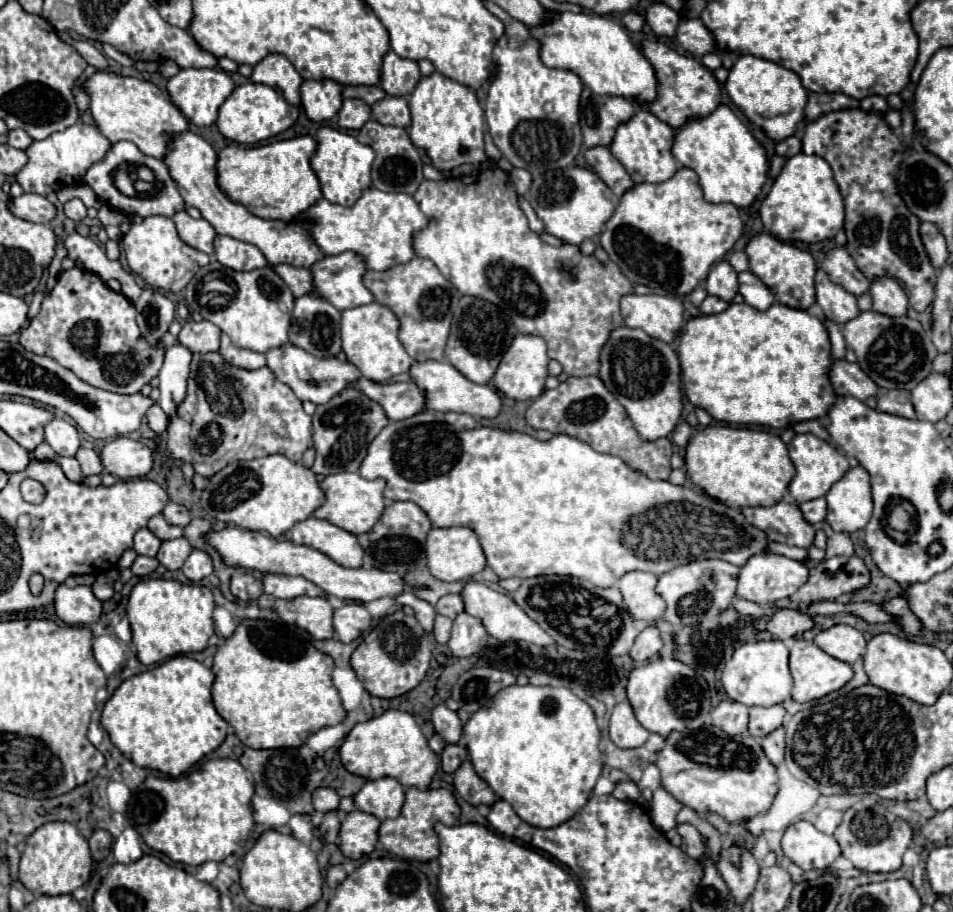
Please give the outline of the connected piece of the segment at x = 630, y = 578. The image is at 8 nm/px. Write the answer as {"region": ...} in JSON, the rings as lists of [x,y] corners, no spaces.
{"region":[[[630,572],[618,582],[624,604],[638,620],[658,620],[666,612],[666,602],[656,592],[658,576],[652,572]]]}

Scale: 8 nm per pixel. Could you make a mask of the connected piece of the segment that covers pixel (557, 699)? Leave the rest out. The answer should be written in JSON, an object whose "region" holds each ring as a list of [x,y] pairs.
{"region":[[[508,686],[494,694],[494,698],[488,698],[486,704],[470,716],[464,724],[464,738],[476,774],[488,782],[496,796],[510,802],[524,822],[538,828],[550,828],[570,820],[588,802],[602,772],[602,754],[598,748],[600,730],[594,712],[568,688]]]}

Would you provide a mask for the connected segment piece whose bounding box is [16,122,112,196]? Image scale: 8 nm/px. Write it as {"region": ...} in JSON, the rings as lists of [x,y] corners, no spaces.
{"region":[[[76,122],[74,126],[66,128],[64,132],[54,132],[50,138],[32,142],[26,150],[28,164],[16,174],[16,182],[24,188],[24,192],[34,192],[46,196],[56,192],[62,186],[82,182],[86,170],[100,162],[106,152],[112,148],[112,142],[102,136],[98,126],[88,126],[84,122]]]}

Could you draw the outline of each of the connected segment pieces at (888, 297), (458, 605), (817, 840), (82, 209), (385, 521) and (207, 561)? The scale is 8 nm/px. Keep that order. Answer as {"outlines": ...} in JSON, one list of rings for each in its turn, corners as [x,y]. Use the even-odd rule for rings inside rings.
{"outlines":[[[[890,276],[874,278],[870,282],[870,292],[874,300],[874,310],[880,314],[890,314],[896,318],[898,314],[906,314],[908,310],[908,296],[904,288]]],[[[448,594],[448,596],[442,596],[436,604],[436,612],[442,614],[442,616],[448,616],[448,618],[456,618],[460,612],[464,612],[464,600],[462,596],[458,594]]],[[[810,822],[792,824],[784,832],[782,850],[802,870],[824,870],[840,856],[836,838],[816,830]]],[[[72,198],[72,200],[68,200],[64,204],[64,214],[68,218],[72,218],[74,222],[80,222],[80,220],[86,218],[86,206],[84,206],[84,202],[80,198]]],[[[392,502],[384,508],[382,518],[376,522],[376,526],[368,532],[370,538],[370,554],[378,560],[382,566],[392,566],[392,564],[404,564],[414,568],[418,558],[424,552],[424,542],[426,534],[430,532],[432,524],[426,512],[414,504],[414,502]]],[[[192,550],[192,554],[188,556],[188,560],[182,566],[182,572],[184,572],[184,576],[188,580],[200,582],[202,578],[206,578],[206,576],[210,576],[214,572],[212,558],[204,550]]]]}

